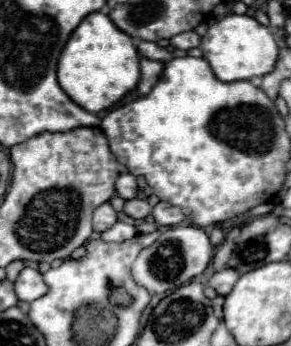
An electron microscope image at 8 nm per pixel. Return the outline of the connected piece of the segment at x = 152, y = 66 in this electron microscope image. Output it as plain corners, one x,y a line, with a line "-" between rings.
142,58
140,60
140,82
138,82
138,94
140,96
146,96
152,86
158,82
160,74
162,74
162,68
164,68
164,62
158,62
158,60
150,60
150,58

